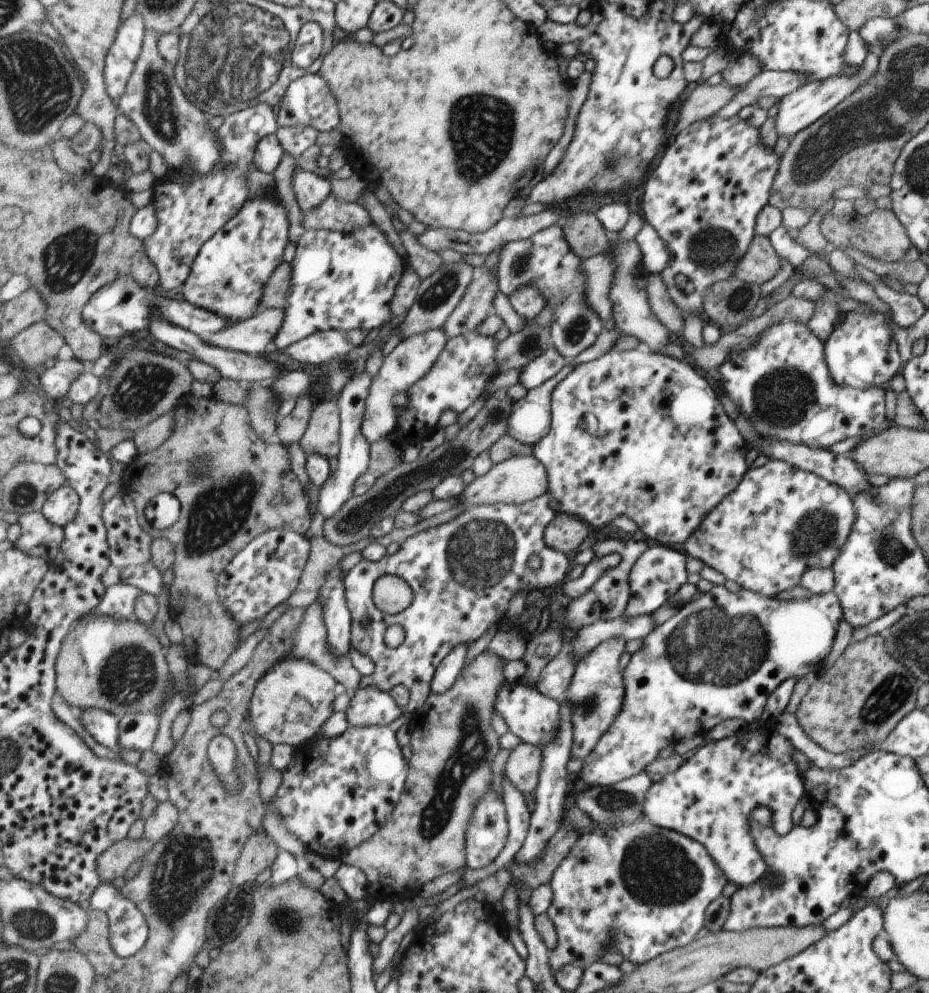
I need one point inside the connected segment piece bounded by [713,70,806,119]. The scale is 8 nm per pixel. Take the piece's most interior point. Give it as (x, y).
(776, 84)

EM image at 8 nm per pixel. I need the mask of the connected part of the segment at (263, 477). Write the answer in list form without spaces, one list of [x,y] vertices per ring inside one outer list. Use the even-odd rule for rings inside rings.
[[[189,392],[189,394],[185,394],[185,396],[181,398],[171,416],[175,419],[173,434],[156,449],[139,454],[133,464],[129,466],[133,472],[133,474],[131,474],[129,495],[131,495],[134,506],[140,516],[142,528],[144,530],[147,529],[154,540],[158,538],[166,538],[166,540],[174,546],[176,562],[173,566],[174,580],[170,590],[170,604],[172,619],[179,623],[183,630],[183,644],[188,648],[188,654],[191,656],[192,660],[197,660],[197,662],[203,663],[205,666],[211,667],[215,672],[217,672],[227,662],[227,659],[230,658],[233,651],[237,650],[237,648],[242,644],[241,642],[239,643],[239,628],[241,626],[237,624],[234,616],[228,612],[221,602],[218,591],[218,576],[229,566],[230,562],[237,556],[238,552],[241,552],[252,540],[255,540],[255,538],[262,535],[264,532],[270,531],[271,529],[290,529],[291,531],[297,531],[304,535],[309,534],[313,527],[312,516],[309,515],[309,503],[304,496],[304,486],[301,485],[301,482],[297,480],[297,476],[295,476],[293,470],[291,470],[291,460],[289,460],[287,447],[285,444],[278,441],[271,443],[264,441],[253,428],[252,422],[250,421],[250,410],[245,405],[236,405],[231,404],[230,402],[220,401],[219,399],[215,399],[213,395],[209,397],[197,397]],[[196,456],[205,456],[206,458],[202,475],[196,475],[194,473],[196,464],[189,463],[190,457]],[[161,493],[171,493],[178,496],[180,503],[182,504],[182,511],[177,524],[174,524],[168,529],[157,530],[152,525],[148,524],[145,516],[145,507],[154,496]]]

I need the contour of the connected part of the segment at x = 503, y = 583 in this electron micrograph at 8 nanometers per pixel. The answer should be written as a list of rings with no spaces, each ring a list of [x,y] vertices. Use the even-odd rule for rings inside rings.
[[[547,492],[545,496],[541,495],[520,505],[499,503],[467,509],[448,523],[429,527],[407,538],[395,554],[387,554],[378,561],[362,559],[349,570],[344,582],[347,604],[352,614],[352,648],[371,657],[376,664],[373,674],[363,676],[359,689],[375,687],[390,693],[395,687],[406,686],[411,693],[407,712],[414,713],[427,702],[434,673],[455,647],[473,646],[491,626],[495,626],[494,622],[500,623],[501,626],[505,619],[509,619],[507,612],[511,600],[521,590],[530,588],[541,591],[553,588],[559,582],[565,582],[571,566],[569,558],[564,552],[548,545],[545,537],[546,528],[557,515],[549,506],[551,497],[552,495]],[[533,556],[541,558],[542,565],[536,571],[528,567],[529,560]],[[387,574],[402,578],[414,589],[411,606],[398,615],[387,615],[374,603],[375,582]],[[391,625],[401,625],[406,632],[405,642],[395,648],[390,647],[385,640],[386,632]]]

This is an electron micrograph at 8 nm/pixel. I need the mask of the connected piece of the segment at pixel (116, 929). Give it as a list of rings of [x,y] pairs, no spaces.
[[[103,882],[90,898],[90,908],[106,914],[110,925],[110,943],[117,956],[133,956],[147,944],[150,928],[145,915],[115,886]]]

